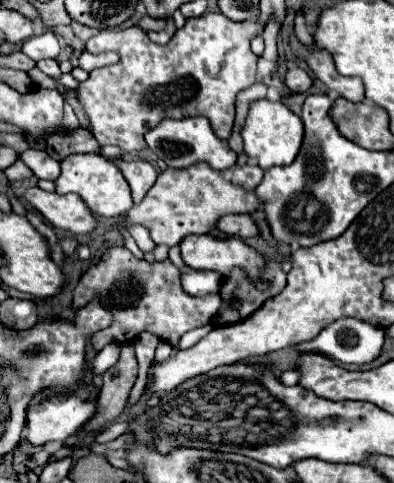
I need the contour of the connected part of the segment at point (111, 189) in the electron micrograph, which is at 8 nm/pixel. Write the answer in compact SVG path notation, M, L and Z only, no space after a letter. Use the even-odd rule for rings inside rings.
M70 155L60 165L62 165L62 173L56 179L56 191L78 193L96 215L118 217L118 215L128 213L130 207L134 205L130 197L130 185L126 183L120 169L108 159L100 155Z

